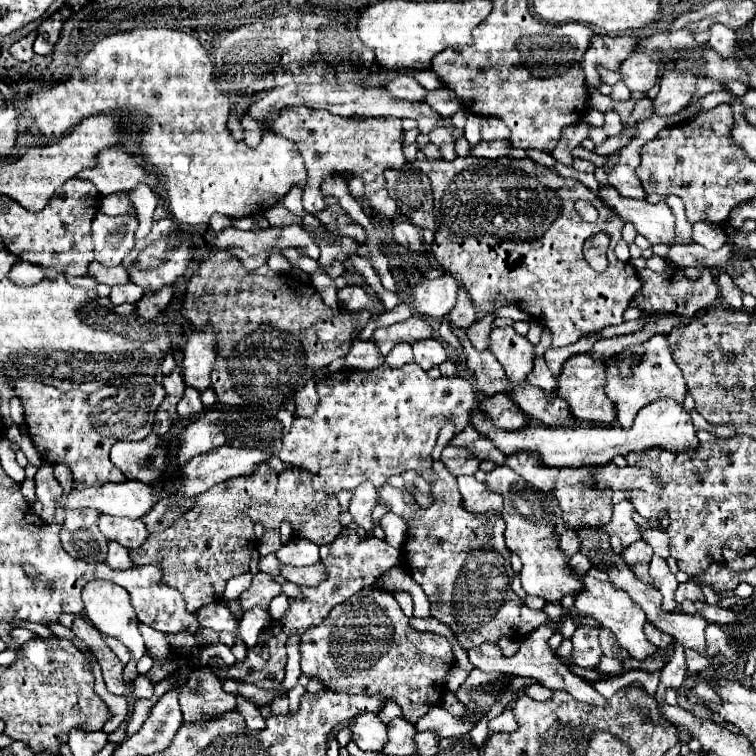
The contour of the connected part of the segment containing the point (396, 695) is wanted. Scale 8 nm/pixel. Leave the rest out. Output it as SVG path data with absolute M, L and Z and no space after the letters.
M375 586L365 588L359 592L359 596L335 606L319 626L311 626L301 638L301 670L309 678L317 676L325 688L333 692L369 696L383 694L397 702L403 710L403 718L413 724L417 724L417 720L421 720L433 706L439 706L441 696L445 694L443 678L455 664L453 646L445 636L411 628L409 618L403 614L397 600L389 592L383 592Z

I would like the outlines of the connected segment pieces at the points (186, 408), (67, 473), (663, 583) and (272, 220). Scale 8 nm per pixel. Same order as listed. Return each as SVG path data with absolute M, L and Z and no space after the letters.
M187 386L181 402L177 404L179 416L181 416L181 418L189 418L189 416L193 416L193 414L197 414L197 412L201 412L201 410L203 410L203 404L201 404L201 398L199 398L199 390Z
M55 464L53 468L55 468L55 478L57 478L57 482L63 486L63 490L65 490L65 492L71 490L71 484L73 484L73 474L71 474L71 470L69 470L67 466L63 466L63 464Z
M653 556L649 572L651 572L651 578L653 578L653 586L663 594L663 610L667 610L667 612L677 610L675 590L677 590L679 584L675 580L675 574L667 566L667 562L659 556Z
M279 202L275 208L267 210L267 212L265 212L265 218L267 218L267 222L269 222L271 226L287 226L287 224L291 224L291 222L303 222L303 218L291 214L281 202Z

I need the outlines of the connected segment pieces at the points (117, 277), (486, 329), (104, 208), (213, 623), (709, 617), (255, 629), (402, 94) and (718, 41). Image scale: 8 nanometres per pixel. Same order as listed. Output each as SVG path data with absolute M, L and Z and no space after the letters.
M91 262L87 274L93 276L97 282L107 284L107 286L115 286L115 284L129 282L129 278L127 278L127 274L123 272L121 266L117 266L117 268L101 268L99 262Z
M487 314L487 316L479 318L471 328L465 330L467 336L469 336L469 340L479 340L479 350L487 350L489 348L491 322L493 322L493 314Z
M125 192L109 194L109 196L103 196L103 200L101 200L101 212L103 214L109 214L109 216L123 214L129 208L131 208L131 202L129 202L129 198L127 198Z
M213 602L197 610L197 618L201 626L213 628L217 632L227 632L237 640L237 618L231 614L227 604Z
M695 602L697 614L703 616L707 622L715 624L735 624L737 614L731 608L721 608L721 606L709 606L707 602Z
M253 608L247 610L239 622L239 638L245 646L255 646L259 632L263 628L267 628L269 624L269 612L261 610L261 608Z
M407 72L399 74L385 88L389 90L391 96L403 98L403 100L409 100L409 102L423 102L423 98L425 98L425 88Z
M713 24L709 28L709 46L723 58L727 58L737 48L737 36L733 30L725 28L723 24Z

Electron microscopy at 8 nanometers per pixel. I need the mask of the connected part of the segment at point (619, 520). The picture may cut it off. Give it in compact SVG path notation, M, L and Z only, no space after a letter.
M623 500L613 506L613 518L609 524L603 526L603 530L611 536L611 544L617 554L621 554L623 548L641 538L641 528L635 524L633 512L633 504L629 500Z

